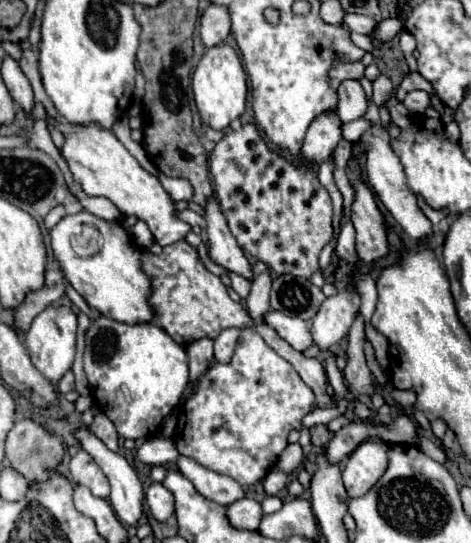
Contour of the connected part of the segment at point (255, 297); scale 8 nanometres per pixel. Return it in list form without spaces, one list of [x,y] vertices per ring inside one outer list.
[[[262,272],[254,278],[250,296],[246,298],[248,308],[270,308],[270,286],[272,286],[272,276],[270,272]]]

